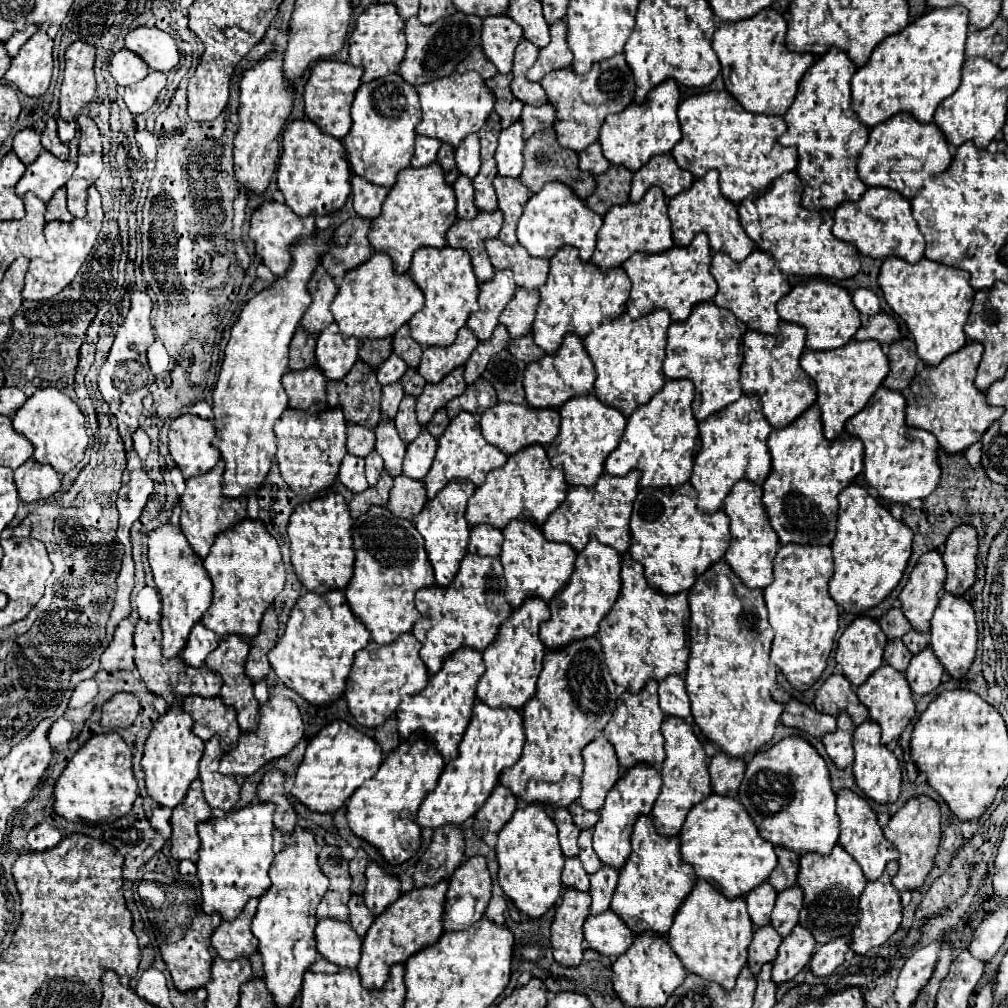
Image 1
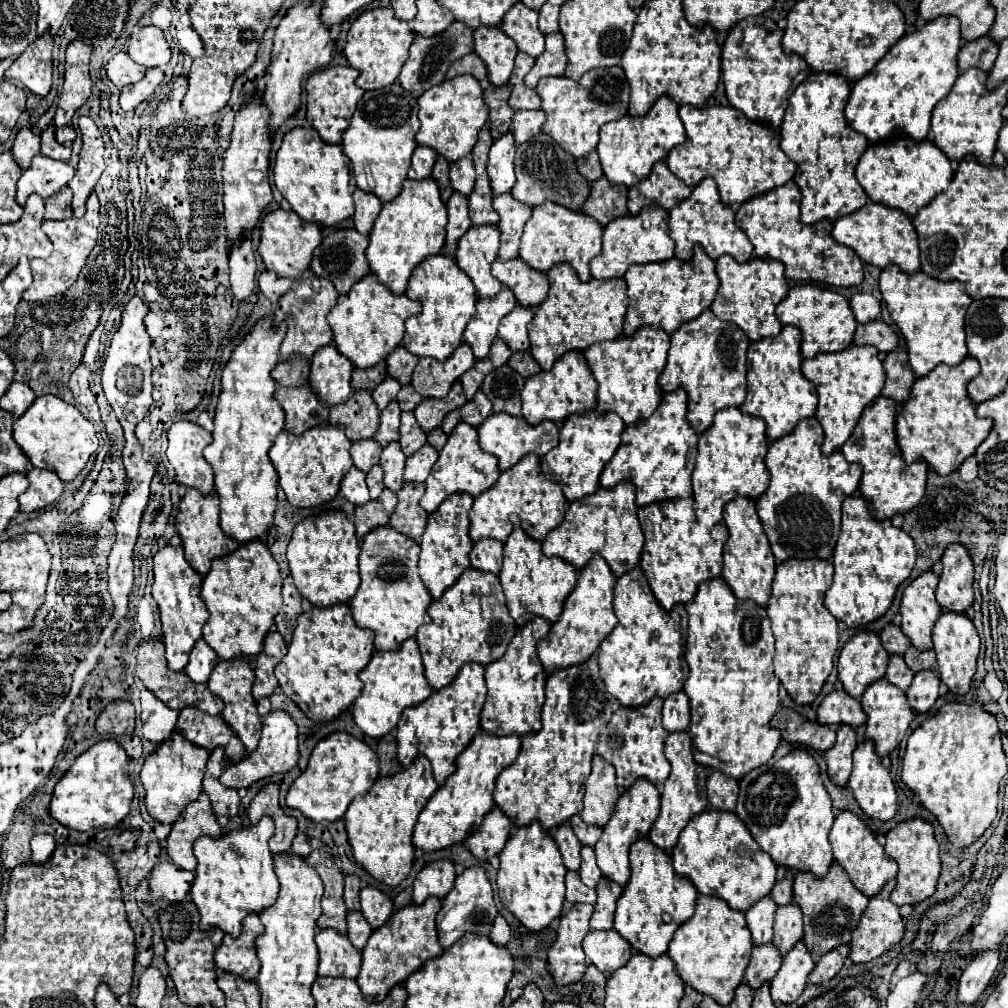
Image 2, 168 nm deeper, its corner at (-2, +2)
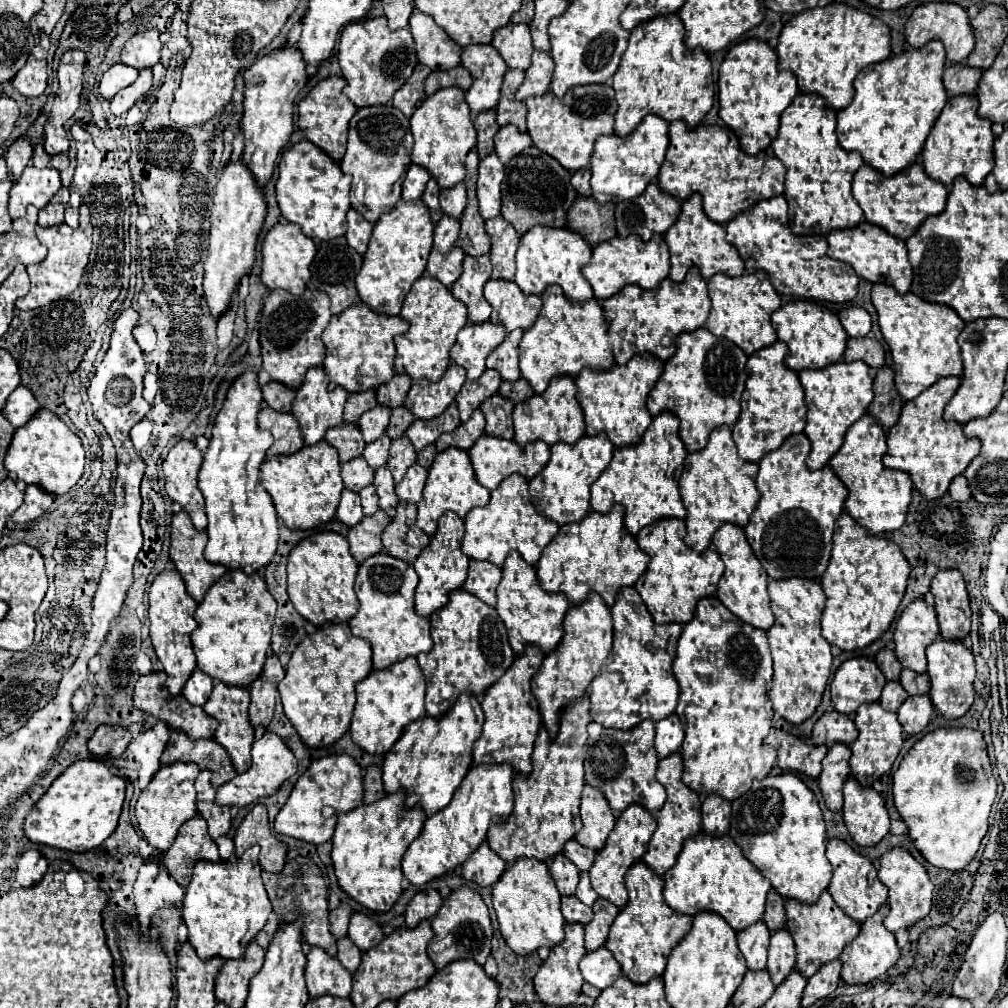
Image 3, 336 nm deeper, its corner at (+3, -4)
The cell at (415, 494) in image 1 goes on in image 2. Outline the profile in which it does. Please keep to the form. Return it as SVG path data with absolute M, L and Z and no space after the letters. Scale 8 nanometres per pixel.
M403 484L397 494L397 508L389 522L391 528L397 528L397 532L403 532L403 536L411 536L411 540L415 542L421 540L427 526L427 512L419 506L423 494L425 484Z

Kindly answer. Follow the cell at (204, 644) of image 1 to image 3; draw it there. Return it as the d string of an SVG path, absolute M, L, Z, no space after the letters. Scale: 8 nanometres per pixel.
M196 668L190 676L190 680L186 682L182 694L190 704L202 706L206 702L206 696L210 696L210 690L214 686L214 678L210 678L206 672L202 672L200 668Z

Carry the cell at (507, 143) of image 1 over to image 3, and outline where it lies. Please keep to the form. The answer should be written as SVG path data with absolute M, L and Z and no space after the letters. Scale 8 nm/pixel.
M496 152L480 160L478 168L478 204L482 218L494 218L500 214L500 186L504 180L504 164L498 160Z

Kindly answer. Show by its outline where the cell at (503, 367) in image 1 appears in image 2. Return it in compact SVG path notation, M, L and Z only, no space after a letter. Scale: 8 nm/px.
M505 364L485 376L481 390L491 400L495 414L505 412L509 416L519 416L523 384L525 384L525 380Z

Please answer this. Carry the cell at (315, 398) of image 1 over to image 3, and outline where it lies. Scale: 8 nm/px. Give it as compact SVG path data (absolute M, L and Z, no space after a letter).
M266 406L258 414L258 426L268 428L274 436L274 444L270 446L268 456L294 454L304 446L300 424L292 412L278 412Z

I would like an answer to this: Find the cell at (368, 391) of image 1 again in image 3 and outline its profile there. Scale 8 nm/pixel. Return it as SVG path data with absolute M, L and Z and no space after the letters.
M342 422L340 426L334 426L330 430L326 430L324 440L330 442L338 450L340 462L348 462L354 456L360 456L362 450L364 450L364 446L366 446L358 424L346 424L346 422Z

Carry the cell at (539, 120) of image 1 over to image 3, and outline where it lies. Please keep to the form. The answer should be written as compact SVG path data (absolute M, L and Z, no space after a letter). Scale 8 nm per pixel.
M508 124L502 126L494 138L494 152L498 154L498 158L506 164L514 154L520 154L524 148L532 146L532 138L528 132L518 130L516 126Z

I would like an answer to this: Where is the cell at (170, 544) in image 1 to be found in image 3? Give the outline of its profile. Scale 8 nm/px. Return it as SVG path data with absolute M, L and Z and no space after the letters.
M162 570L152 586L150 586L150 640L154 644L154 650L164 666L164 672L168 674L166 686L170 690L170 694L180 694L182 686L186 684L186 680L190 678L190 674L196 668L196 656L192 650L192 640L190 634L198 628L198 622L194 620L192 612L196 610L196 600L186 592L186 586L182 582L182 576L178 574L178 570Z

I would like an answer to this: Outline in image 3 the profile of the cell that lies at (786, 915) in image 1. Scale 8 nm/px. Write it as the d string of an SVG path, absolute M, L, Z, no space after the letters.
M786 928L774 930L768 946L768 966L766 970L770 972L772 982L778 986L794 968L796 962L796 946L794 938Z

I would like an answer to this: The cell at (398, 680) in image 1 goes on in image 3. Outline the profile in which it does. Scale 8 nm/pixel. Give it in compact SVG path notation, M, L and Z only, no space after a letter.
M414 656L394 662L384 670L372 670L370 676L356 684L358 702L350 724L352 740L370 754L386 754L410 722L426 716L424 694L426 694L424 676Z

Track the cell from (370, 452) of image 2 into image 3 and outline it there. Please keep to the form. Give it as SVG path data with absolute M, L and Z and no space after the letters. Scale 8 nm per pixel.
M356 456L350 462L342 464L342 478L344 478L346 488L350 488L354 492L360 492L366 484L372 482L374 470L368 466L364 456Z

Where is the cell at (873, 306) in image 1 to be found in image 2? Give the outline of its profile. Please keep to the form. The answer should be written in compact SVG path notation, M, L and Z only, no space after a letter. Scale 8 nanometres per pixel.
M855 294L851 300L849 300L849 306L853 310L853 316L859 324L867 324L867 322L873 322L879 318L879 302L871 296L871 294Z

